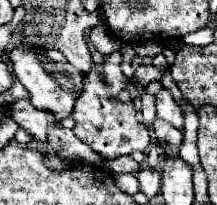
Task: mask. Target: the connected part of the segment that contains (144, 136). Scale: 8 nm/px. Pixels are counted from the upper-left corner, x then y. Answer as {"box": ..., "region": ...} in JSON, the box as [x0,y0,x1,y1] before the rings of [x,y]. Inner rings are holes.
{"box":[72,52,150,158],"region":[[[114,52],[110,56],[104,56],[104,74],[100,74],[98,68],[94,66],[92,72],[84,76],[82,96],[76,100],[76,106],[72,112],[72,118],[76,122],[72,132],[104,158],[118,158],[134,150],[144,152],[150,146],[150,132],[144,124],[136,120],[134,104],[124,104],[114,100],[122,90],[134,88],[134,82],[122,74],[120,62],[122,62],[122,54]]]}

